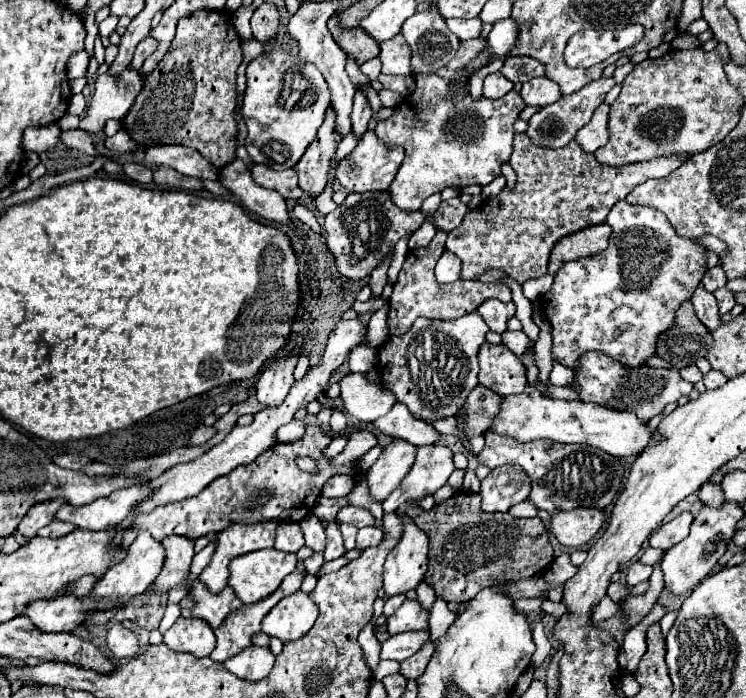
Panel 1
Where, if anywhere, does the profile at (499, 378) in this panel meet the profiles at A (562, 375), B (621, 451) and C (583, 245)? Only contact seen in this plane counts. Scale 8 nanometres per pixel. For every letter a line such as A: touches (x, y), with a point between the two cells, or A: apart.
A: apart
B: touches (516, 393)
C: apart

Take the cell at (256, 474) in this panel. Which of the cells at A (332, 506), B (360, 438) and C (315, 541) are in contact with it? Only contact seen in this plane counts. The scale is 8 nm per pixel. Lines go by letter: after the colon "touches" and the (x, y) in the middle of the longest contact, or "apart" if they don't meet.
A: touches (316, 503)
B: touches (341, 464)
C: touches (305, 517)

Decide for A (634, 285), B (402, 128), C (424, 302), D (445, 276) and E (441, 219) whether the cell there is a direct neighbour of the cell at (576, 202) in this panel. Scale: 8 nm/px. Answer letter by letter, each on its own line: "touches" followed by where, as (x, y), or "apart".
A: touches (611, 208)
B: touches (510, 147)
C: touches (469, 279)
D: touches (458, 258)
E: touches (461, 221)

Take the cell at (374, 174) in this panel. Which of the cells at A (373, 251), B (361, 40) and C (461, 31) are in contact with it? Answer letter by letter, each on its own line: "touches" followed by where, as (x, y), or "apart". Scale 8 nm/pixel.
A: touches (367, 191)
B: apart
C: apart

